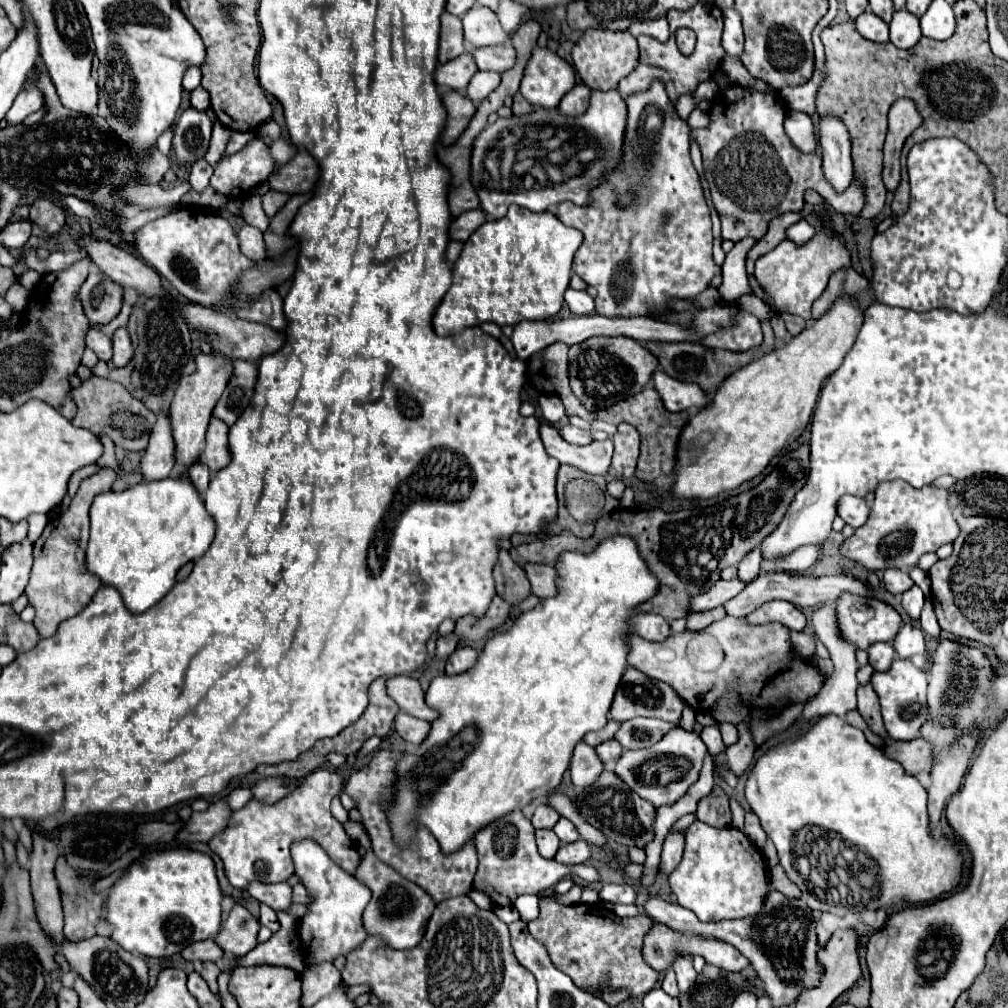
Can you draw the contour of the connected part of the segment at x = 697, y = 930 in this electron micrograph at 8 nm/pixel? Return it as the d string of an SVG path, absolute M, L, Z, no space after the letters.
M771 889L769 897L759 915L721 921L721 923L703 923L697 915L673 901L663 901L659 897L647 899L641 905L641 913L651 917L651 921L671 927L673 931L687 935L711 935L719 941L725 941L739 949L749 963L755 967L759 979L763 981L765 995L771 999L773 1007L793 1005L797 995L807 987L817 987L821 983L821 965L817 963L817 935L815 935L815 919L811 909L797 899L787 899L779 891Z

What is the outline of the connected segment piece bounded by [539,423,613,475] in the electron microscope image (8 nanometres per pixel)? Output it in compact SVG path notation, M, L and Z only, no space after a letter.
M541 423L539 427L543 445L551 457L555 457L559 463L573 465L585 473L597 473L605 475L613 457L613 441L595 441L589 445L569 445L567 441L561 439L557 429L549 423Z

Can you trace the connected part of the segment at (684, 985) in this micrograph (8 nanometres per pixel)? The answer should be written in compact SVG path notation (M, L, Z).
M677 955L675 963L671 963L671 969L677 975L677 983L679 983L679 991L685 993L693 983L695 983L695 969L693 969L693 957L691 955Z

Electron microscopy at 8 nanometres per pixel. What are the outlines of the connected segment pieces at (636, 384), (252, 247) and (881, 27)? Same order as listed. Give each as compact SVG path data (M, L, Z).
M591 337L569 349L569 377L573 393L589 411L601 411L611 403L619 403L637 395L653 377L659 363L653 353L633 339L625 337Z
M245 225L239 231L239 239L241 239L241 253L247 259L253 259L253 263L257 263L257 261L267 257L267 249L263 245L263 233L257 227Z
M869 9L855 19L855 25L857 25L859 35L869 41L875 41L875 43L889 41L889 25Z

